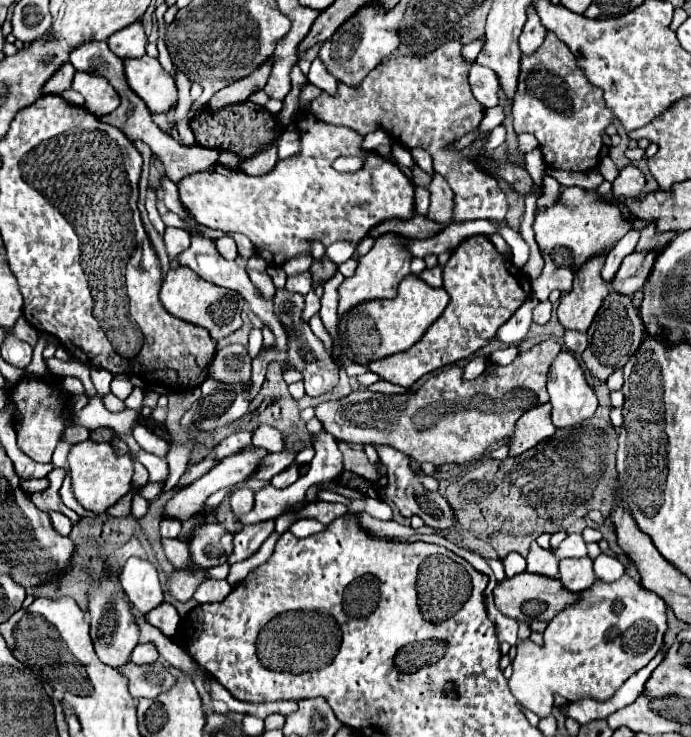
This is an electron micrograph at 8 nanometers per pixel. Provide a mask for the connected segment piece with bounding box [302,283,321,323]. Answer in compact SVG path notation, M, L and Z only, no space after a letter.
M313 283L310 293L306 295L306 305L304 305L304 323L310 323L310 319L320 311L320 299L314 295L314 289L321 285L321 283Z

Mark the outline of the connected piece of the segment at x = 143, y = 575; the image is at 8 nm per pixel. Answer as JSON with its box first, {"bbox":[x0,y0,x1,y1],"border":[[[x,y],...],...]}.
{"bbox":[120,557,164,615],"border":[[[130,557],[120,573],[120,585],[134,609],[142,615],[164,601],[156,567],[140,557]]]}

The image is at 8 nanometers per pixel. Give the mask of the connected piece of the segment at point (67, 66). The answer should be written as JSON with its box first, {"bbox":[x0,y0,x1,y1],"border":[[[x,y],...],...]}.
{"bbox":[42,63,74,95],"border":[[[64,63],[64,67],[60,67],[60,71],[56,71],[56,75],[52,75],[52,79],[48,83],[44,83],[42,95],[52,95],[52,93],[62,93],[66,87],[70,87],[72,83],[72,75],[74,75],[74,67],[72,63]]]}

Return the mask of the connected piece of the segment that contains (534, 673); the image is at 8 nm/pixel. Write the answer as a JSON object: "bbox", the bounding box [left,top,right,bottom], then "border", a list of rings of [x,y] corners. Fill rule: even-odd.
{"bbox":[508,575,666,717],"border":[[[628,575],[620,577],[614,583],[596,581],[590,589],[580,593],[576,605],[558,613],[544,631],[544,645],[537,645],[529,638],[517,642],[517,654],[514,659],[514,671],[508,679],[508,687],[516,701],[538,717],[548,717],[552,711],[554,693],[564,699],[596,699],[608,701],[616,689],[636,671],[640,671],[656,655],[666,633],[666,603],[652,591],[642,589]]]}

